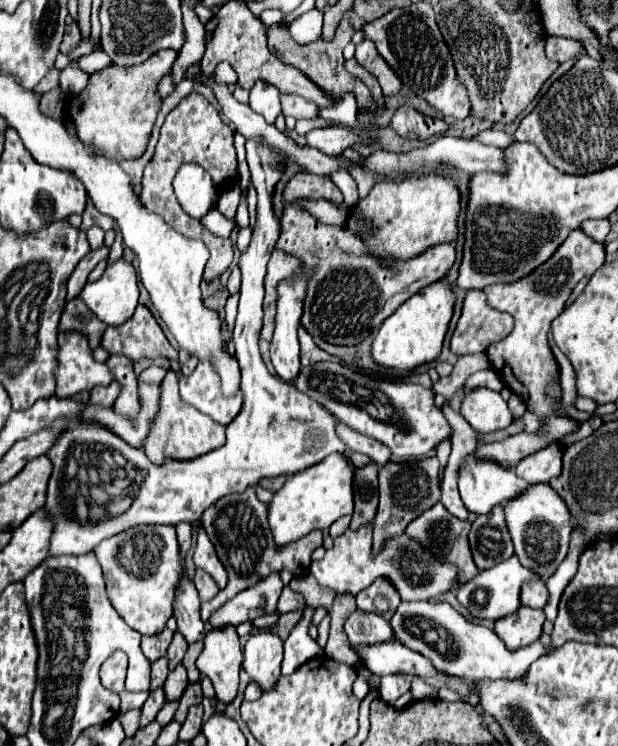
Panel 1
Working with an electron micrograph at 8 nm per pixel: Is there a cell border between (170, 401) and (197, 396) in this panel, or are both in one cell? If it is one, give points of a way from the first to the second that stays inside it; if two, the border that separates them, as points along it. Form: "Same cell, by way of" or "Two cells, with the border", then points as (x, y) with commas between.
Two cells, with the border (180, 377), (181, 399), (195, 407), (195, 409), (198, 409), (201, 413), (211, 417), (217, 423), (226, 426)

